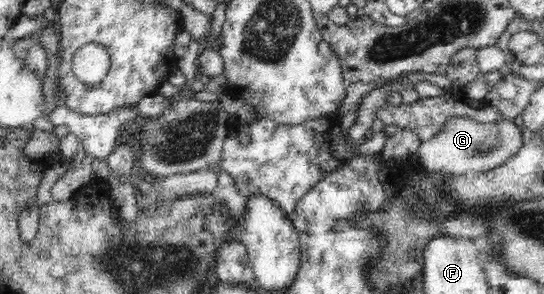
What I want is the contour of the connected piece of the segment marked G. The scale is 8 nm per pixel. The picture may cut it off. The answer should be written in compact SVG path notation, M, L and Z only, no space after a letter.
M448 118L443 129L427 142L422 142L415 160L427 172L461 175L469 172L481 173L499 167L523 146L521 128L513 120L501 119L491 123L479 123L474 119Z

